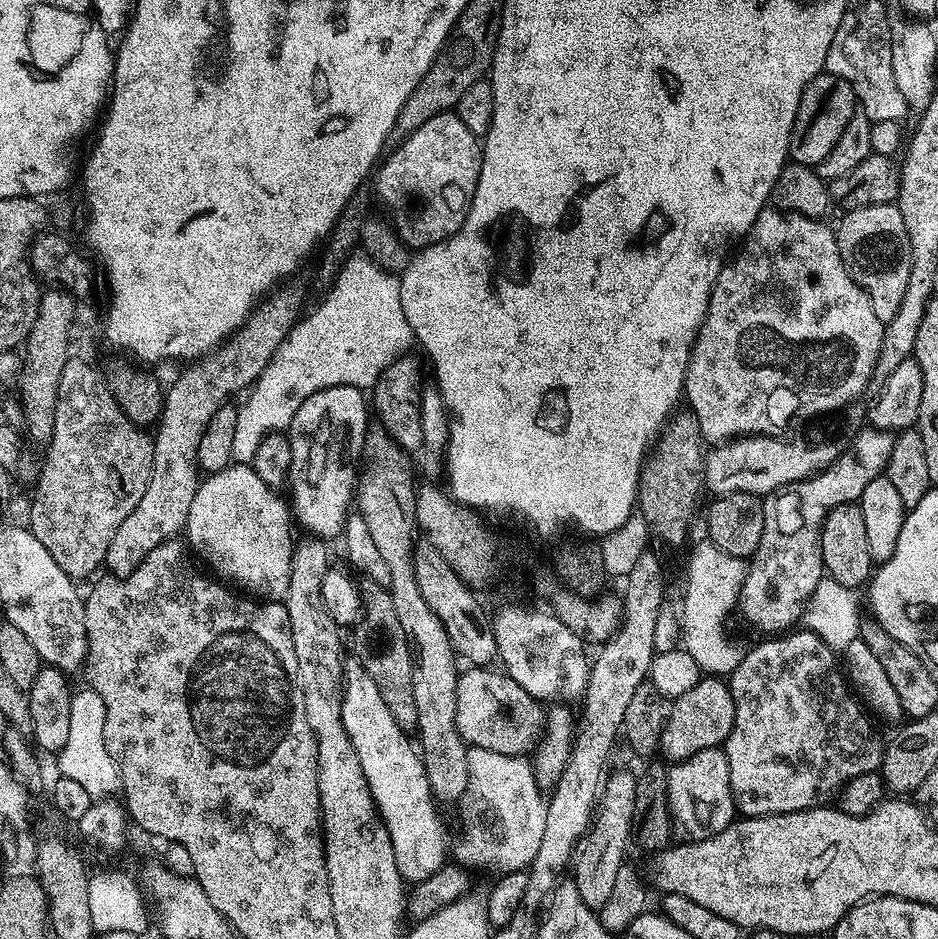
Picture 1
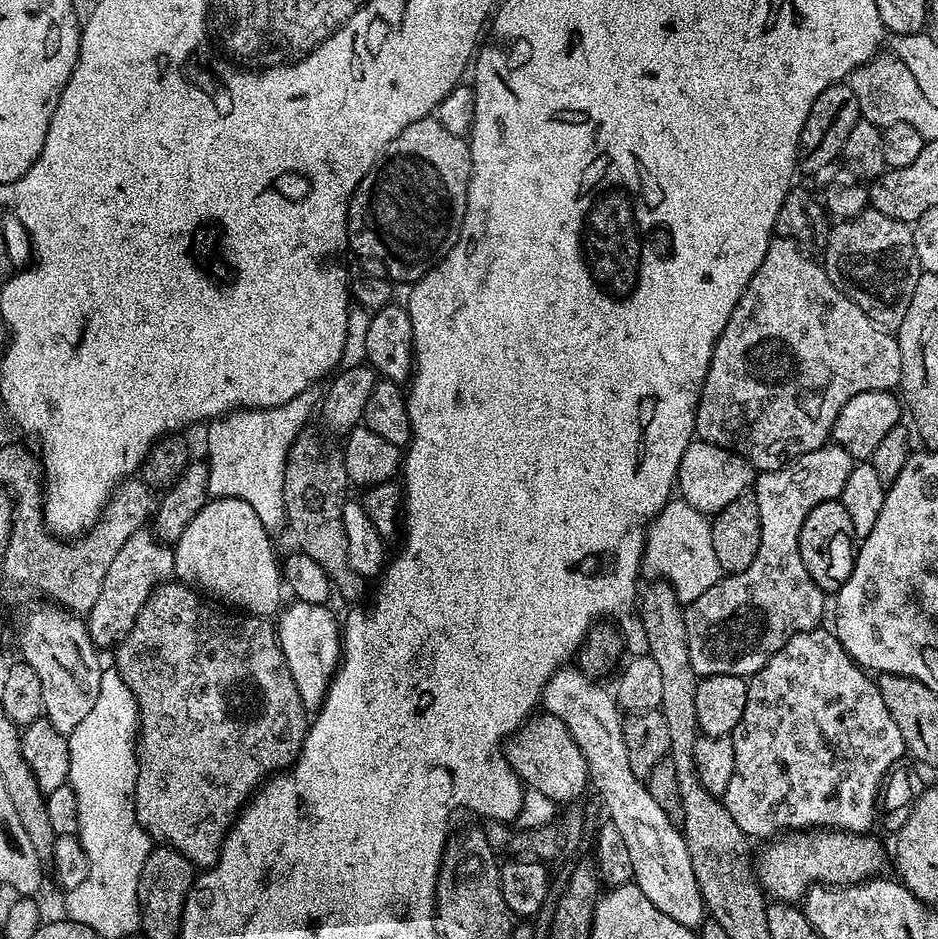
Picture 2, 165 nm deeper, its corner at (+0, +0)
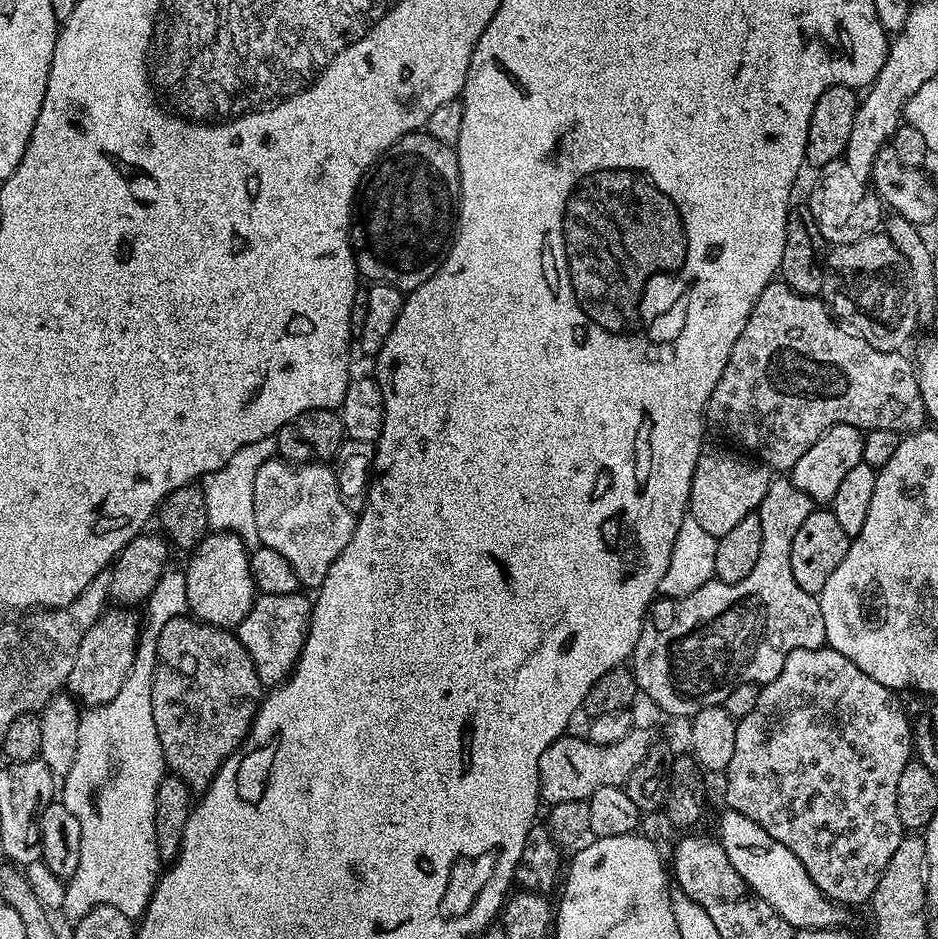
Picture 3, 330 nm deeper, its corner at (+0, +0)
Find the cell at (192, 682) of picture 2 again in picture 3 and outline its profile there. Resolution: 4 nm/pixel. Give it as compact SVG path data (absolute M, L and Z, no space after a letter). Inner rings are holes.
M187 615L174 618L160 631L156 659L156 672L152 675L152 713L162 742L164 763L185 780L189 788L207 789L226 758L247 741L252 720L260 711L261 701L266 695L266 685L260 680L246 646L235 631L216 628Z

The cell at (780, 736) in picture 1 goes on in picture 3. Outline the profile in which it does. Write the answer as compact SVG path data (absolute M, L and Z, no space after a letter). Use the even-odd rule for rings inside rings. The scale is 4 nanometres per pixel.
M827 646L822 648L803 648L794 650L786 658L778 678L768 681L761 687L758 694L758 702L754 702L754 710L740 719L736 726L736 737L734 738L734 758L730 758L730 766L726 773L728 781L724 784L724 800L731 811L738 814L746 814L750 822L758 822L770 838L778 838L782 846L794 850L806 866L814 886L822 890L824 896L830 897L837 904L853 906L852 904L867 905L872 899L874 890L880 881L882 870L886 862L890 862L894 850L898 850L901 840L906 835L906 829L898 818L898 778L902 778L902 770L914 756L914 741L912 739L913 725L910 723L910 716L904 713L900 700L893 689L882 686L882 682L874 682L870 674L862 674L850 658L838 654L838 650Z

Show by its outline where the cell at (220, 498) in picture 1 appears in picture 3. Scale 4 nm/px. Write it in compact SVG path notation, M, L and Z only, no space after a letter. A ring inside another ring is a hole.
M212 532L200 541L190 557L192 561L184 572L188 612L216 628L235 629L250 614L258 597L249 546L233 532Z

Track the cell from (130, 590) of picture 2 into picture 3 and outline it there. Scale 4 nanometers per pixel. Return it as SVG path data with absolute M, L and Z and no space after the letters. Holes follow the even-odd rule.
M116 606L113 609L113 612L111 610L105 611L99 622L94 626L90 626L86 638L82 638L82 646L78 646L78 658L74 658L74 670L67 682L67 687L72 688L71 693L75 696L75 699L81 705L89 704L92 710L99 709L101 704L108 704L120 693L126 678L132 672L136 658L136 647L140 644L142 635L142 620L141 617L139 620L132 613L135 611L124 606Z

